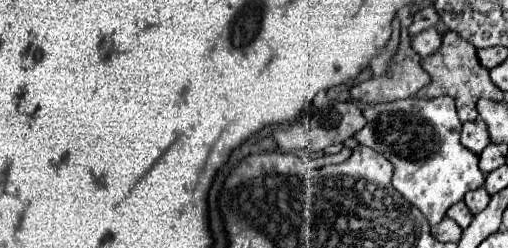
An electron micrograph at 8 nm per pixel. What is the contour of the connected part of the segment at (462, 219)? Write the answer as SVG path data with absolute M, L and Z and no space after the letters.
M460 201L460 203L456 203L456 205L452 205L450 209L448 209L448 213L446 213L450 219L454 219L462 229L466 227L466 225L470 225L470 221L472 221L472 215L470 215L470 211L468 211L468 207L464 205L464 201Z

